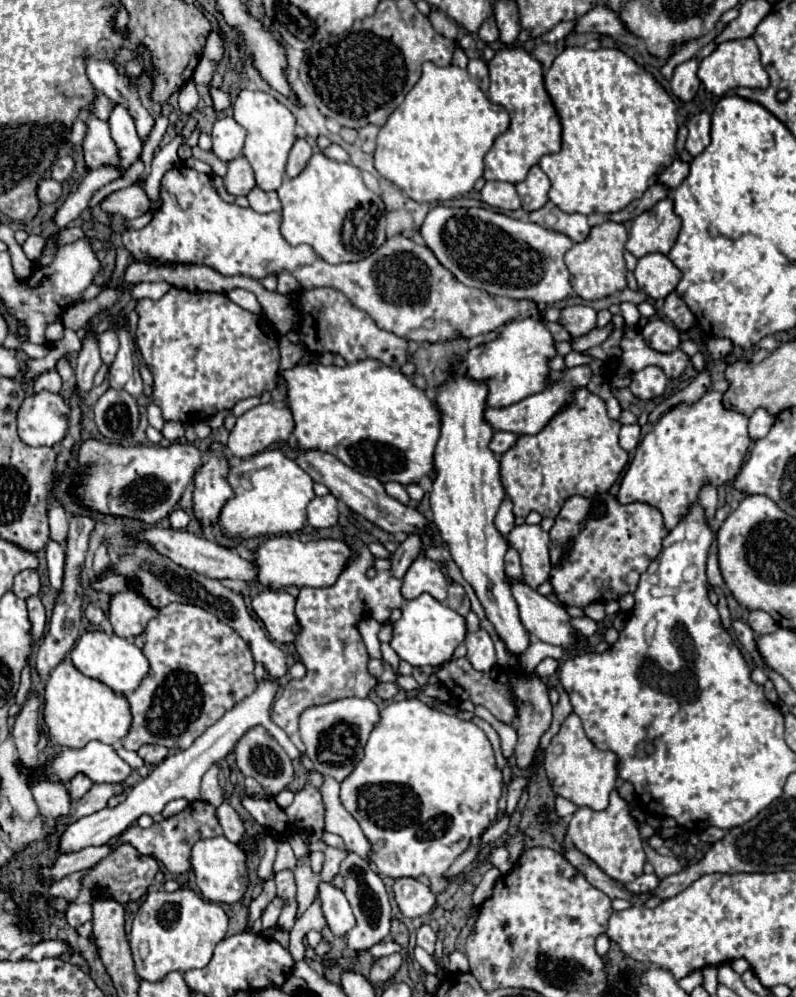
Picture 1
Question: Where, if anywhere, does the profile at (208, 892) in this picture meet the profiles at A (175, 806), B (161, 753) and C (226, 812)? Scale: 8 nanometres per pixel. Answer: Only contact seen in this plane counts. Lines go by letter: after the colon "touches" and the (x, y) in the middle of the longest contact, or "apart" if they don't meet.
A: apart
B: apart
C: touches (231, 841)

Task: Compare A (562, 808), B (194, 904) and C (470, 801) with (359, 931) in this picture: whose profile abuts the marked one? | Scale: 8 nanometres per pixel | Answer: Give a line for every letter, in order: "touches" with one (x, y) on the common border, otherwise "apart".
A: apart
B: apart
C: touches (374, 867)

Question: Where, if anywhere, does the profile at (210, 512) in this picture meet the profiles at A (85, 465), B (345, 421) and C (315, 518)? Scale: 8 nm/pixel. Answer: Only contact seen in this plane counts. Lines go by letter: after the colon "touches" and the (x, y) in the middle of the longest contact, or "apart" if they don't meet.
A: touches (196, 471)
B: apart
C: apart

